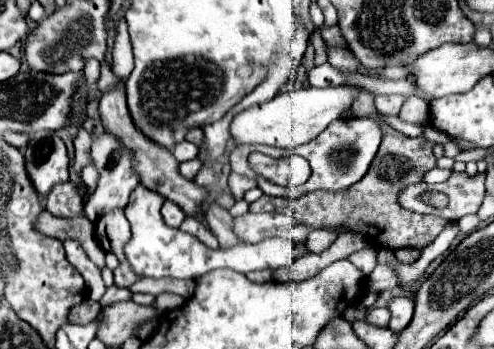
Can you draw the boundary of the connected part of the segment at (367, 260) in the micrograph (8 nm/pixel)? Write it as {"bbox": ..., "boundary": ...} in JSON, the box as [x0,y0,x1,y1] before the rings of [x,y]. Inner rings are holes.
{"bbox":[349,250,375,276],"boundary":[[[361,250],[361,254],[353,254],[353,256],[349,256],[349,262],[351,264],[355,264],[365,276],[375,268],[375,254],[373,254],[373,250]]]}

